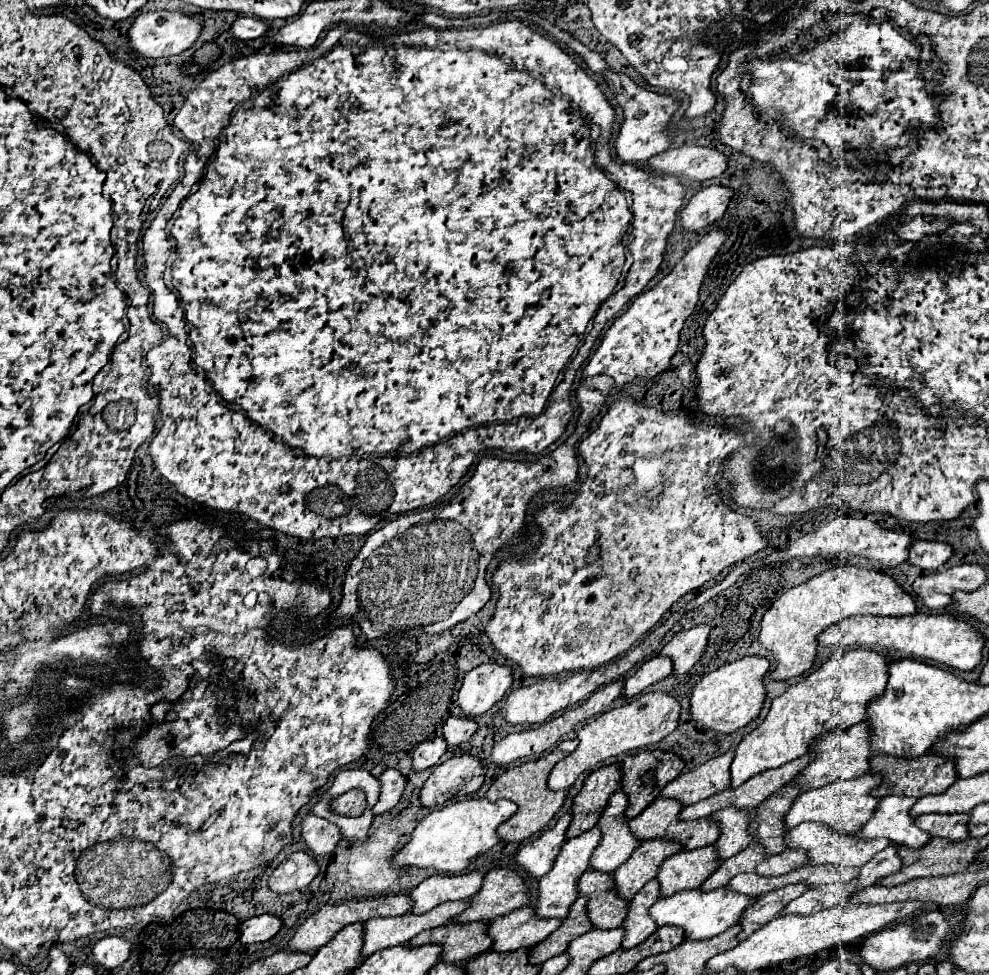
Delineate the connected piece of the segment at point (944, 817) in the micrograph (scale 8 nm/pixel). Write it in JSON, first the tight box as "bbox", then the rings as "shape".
{"bbox":[916,814,970,840],"shape":[[[924,814],[916,818],[916,826],[926,828],[926,832],[934,838],[964,840],[970,836],[968,820],[968,814]]]}

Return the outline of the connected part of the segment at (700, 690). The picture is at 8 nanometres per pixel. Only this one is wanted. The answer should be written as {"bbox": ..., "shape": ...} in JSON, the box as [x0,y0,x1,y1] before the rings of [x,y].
{"bbox":[690,656,770,734],"shape":[[[744,656],[732,664],[724,664],[722,668],[706,674],[694,688],[690,698],[690,716],[692,720],[700,722],[702,726],[730,734],[744,726],[748,726],[752,720],[758,718],[766,690],[764,690],[764,676],[770,670],[770,662],[760,656]]]}

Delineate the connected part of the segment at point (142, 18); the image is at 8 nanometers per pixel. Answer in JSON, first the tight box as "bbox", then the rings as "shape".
{"bbox":[130,12,202,58],"shape":[[[148,12],[148,14],[140,14],[136,18],[136,22],[130,28],[130,46],[148,58],[160,58],[160,56],[174,56],[180,54],[184,50],[188,50],[200,36],[202,26],[190,18],[184,16],[180,12]]]}

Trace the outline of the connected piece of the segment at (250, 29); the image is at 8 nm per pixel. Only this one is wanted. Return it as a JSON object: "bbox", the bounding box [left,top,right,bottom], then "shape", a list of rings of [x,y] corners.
{"bbox":[232,16,270,40],"shape":[[[242,16],[238,18],[234,24],[232,24],[232,34],[240,40],[254,40],[254,38],[260,38],[268,32],[270,28],[258,20],[258,18],[252,18],[252,16]]]}

